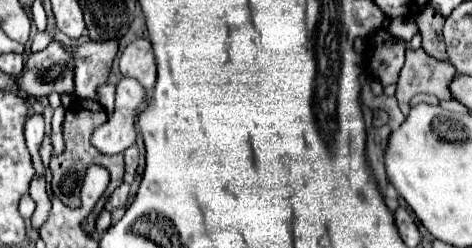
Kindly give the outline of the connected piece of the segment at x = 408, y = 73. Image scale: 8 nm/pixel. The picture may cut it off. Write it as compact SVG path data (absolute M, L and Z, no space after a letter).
M406 49L406 63L400 71L396 99L400 105L400 111L406 115L410 109L410 99L416 93L432 93L438 99L452 99L450 95L450 83L454 79L456 71L450 61L438 61L426 55L422 49L412 51Z

